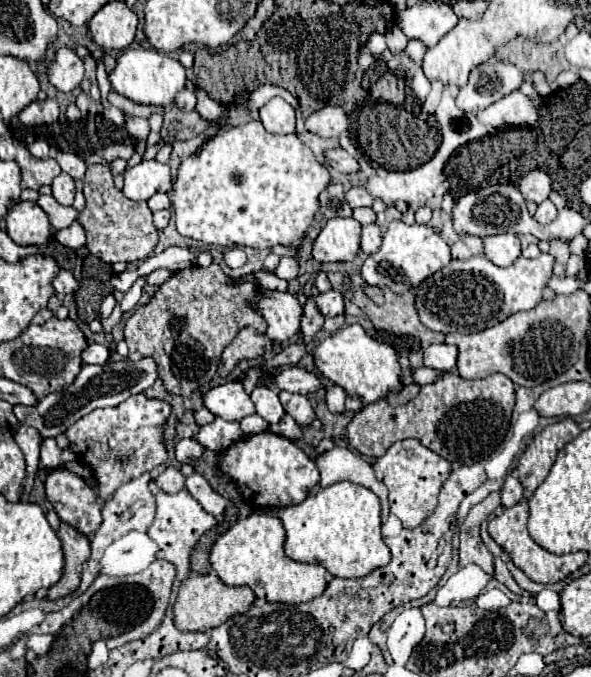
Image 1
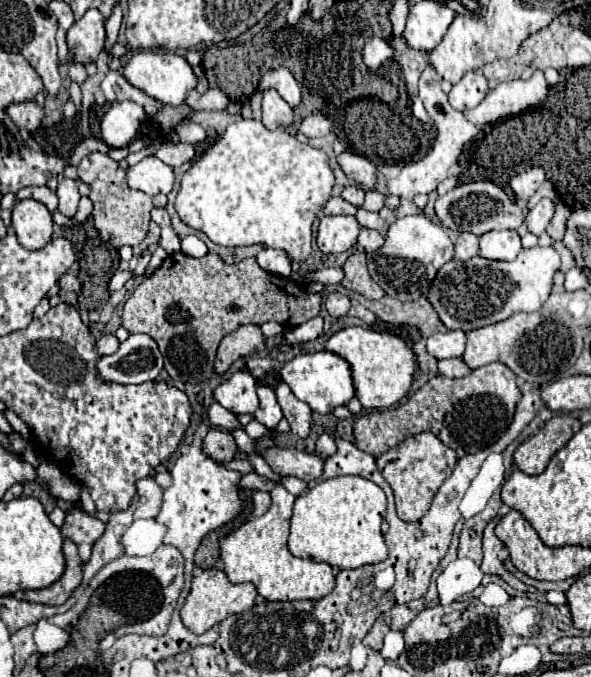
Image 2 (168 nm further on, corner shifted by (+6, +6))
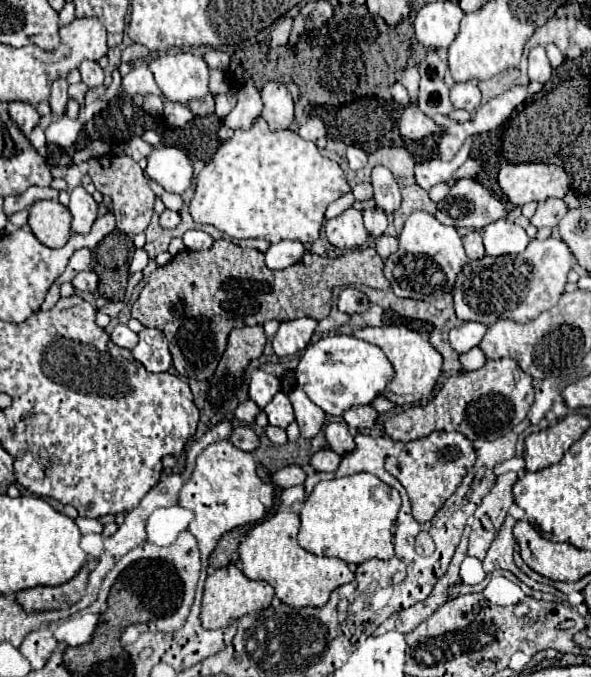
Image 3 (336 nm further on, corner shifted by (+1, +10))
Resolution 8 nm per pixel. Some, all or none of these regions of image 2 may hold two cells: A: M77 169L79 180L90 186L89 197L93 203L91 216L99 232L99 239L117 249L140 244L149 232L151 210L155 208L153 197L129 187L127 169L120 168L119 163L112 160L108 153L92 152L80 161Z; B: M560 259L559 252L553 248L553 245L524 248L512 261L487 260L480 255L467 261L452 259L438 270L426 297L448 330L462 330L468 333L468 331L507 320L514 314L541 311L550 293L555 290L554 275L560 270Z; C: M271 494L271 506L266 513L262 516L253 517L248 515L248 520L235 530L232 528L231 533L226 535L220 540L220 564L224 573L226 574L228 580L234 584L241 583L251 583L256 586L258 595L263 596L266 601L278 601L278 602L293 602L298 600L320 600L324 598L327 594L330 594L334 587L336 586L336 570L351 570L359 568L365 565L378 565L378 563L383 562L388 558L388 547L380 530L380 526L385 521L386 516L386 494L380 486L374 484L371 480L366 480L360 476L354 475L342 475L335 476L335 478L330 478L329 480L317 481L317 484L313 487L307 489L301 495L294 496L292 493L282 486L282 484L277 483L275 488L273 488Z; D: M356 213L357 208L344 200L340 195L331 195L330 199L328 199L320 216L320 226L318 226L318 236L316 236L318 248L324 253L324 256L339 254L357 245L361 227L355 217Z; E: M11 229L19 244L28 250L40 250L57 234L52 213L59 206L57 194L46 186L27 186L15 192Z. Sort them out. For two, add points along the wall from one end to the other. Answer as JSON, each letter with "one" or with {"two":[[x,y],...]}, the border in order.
{"A":"one","B":"one","C":{"two":[[296,496],[288,526],[287,548],[293,555],[315,561],[324,561],[335,570]]},"D":{"two":[[322,214],[338,215],[354,215]]},"E":{"two":[[16,202],[25,198],[35,199],[51,213]]}}

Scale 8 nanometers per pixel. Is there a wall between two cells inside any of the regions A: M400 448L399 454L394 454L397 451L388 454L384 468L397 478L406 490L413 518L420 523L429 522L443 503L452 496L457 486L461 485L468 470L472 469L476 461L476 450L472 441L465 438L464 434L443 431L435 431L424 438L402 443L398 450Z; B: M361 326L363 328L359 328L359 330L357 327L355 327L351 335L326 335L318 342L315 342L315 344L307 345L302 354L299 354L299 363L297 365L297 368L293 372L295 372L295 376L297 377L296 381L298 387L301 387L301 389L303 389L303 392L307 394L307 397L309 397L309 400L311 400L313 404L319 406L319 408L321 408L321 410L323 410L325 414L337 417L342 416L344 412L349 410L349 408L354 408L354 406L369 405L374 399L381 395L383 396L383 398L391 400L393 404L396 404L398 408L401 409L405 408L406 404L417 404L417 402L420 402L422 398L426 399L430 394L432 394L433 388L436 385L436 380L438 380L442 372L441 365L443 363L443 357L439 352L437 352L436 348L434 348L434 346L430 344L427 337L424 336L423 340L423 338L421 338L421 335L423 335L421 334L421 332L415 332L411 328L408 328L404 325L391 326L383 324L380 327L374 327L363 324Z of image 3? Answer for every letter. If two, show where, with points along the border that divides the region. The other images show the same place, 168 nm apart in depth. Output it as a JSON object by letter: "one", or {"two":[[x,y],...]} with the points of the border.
{"A":"one","B":{"two":[[351,335],[376,345],[392,367],[392,378],[382,389],[382,394]]}}

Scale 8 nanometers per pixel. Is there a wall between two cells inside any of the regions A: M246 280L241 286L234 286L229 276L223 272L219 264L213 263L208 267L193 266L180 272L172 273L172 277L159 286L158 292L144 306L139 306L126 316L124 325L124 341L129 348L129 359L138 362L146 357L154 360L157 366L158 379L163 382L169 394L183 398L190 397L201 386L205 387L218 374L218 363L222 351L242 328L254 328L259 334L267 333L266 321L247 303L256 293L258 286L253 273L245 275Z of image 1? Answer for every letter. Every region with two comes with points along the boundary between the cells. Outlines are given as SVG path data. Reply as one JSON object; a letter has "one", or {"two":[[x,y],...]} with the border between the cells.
{"A":"one"}

